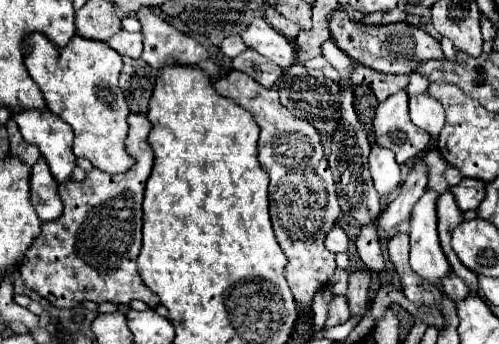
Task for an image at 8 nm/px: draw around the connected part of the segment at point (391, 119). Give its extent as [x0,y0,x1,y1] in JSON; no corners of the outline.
[373,91,431,165]

